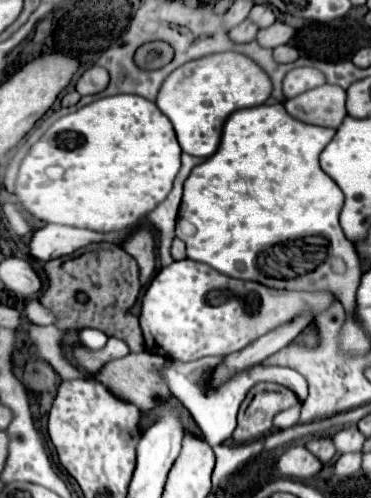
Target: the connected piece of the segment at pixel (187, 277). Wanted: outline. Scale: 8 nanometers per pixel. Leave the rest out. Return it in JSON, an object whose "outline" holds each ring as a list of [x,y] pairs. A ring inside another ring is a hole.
{"outline":[[[179,260],[151,280],[141,300],[141,330],[145,350],[169,360],[191,362],[205,356],[227,356],[293,320],[299,314],[319,314],[335,296],[329,292],[289,292],[267,288],[257,282],[229,278],[203,262]]]}

